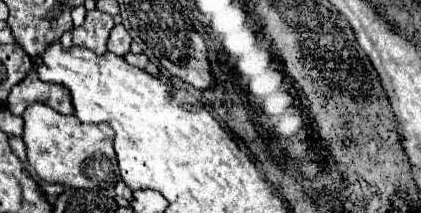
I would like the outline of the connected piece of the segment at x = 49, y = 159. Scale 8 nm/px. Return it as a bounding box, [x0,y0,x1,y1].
[22,102,120,188]

